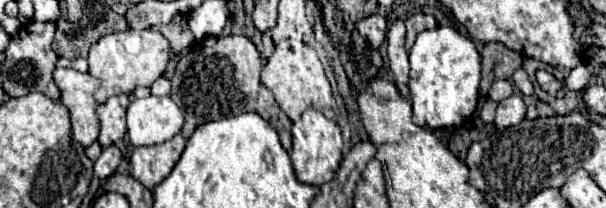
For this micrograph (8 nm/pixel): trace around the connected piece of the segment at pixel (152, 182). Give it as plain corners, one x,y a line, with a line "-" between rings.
175,135
173,139
159,145
137,147
129,157
129,175
135,177
139,183
143,183
147,189
153,189
171,173
183,149
185,149
183,135

